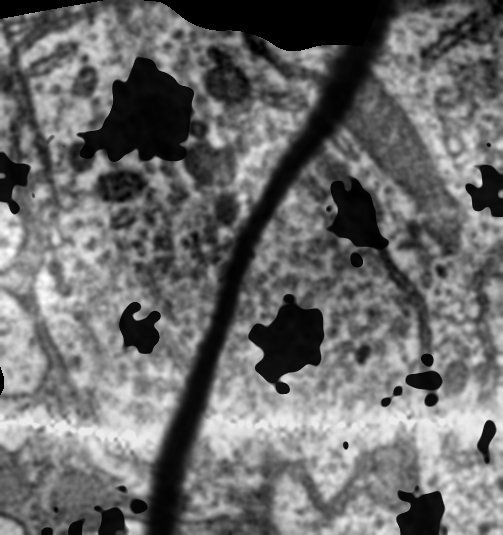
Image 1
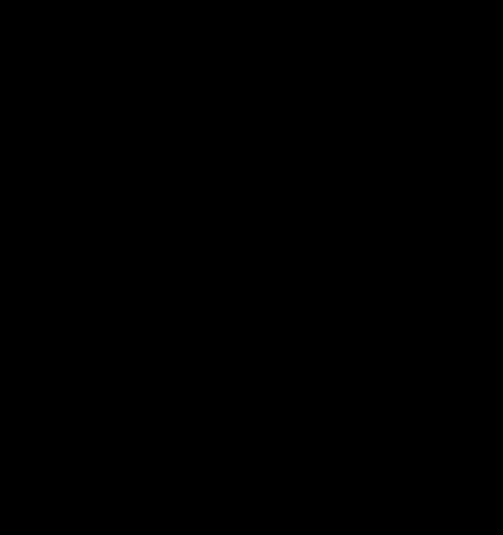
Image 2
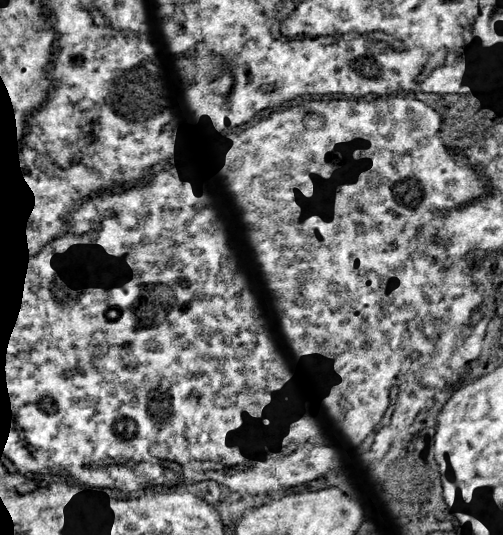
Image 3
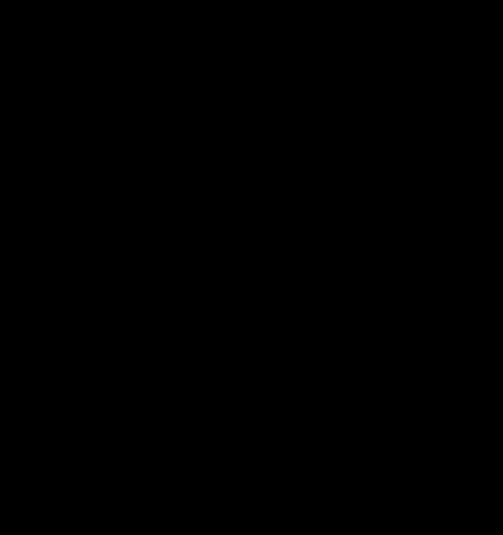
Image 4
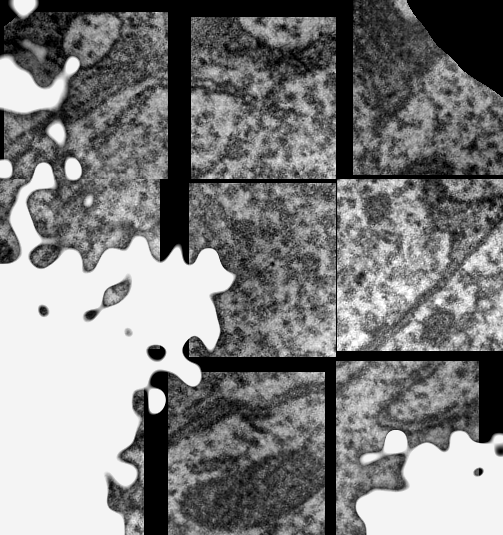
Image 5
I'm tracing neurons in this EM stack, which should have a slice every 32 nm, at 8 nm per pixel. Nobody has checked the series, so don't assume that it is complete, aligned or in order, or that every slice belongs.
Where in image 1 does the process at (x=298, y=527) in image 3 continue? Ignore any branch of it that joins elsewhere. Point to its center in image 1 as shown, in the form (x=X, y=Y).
(x=6, y=355)

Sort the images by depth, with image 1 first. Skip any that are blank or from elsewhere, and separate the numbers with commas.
1, 3, 5

